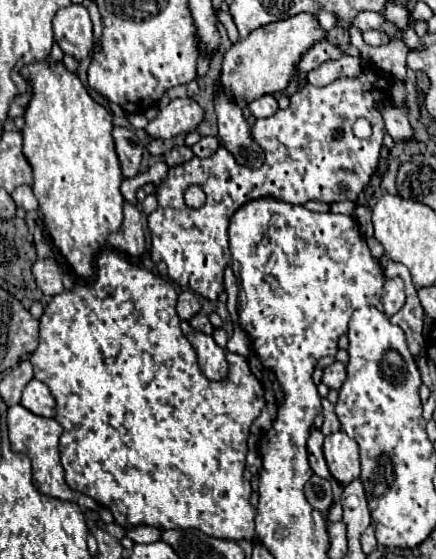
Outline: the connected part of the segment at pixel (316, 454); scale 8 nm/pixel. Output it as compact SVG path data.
M312 429L312 435L308 439L308 459L310 459L310 467L318 477L324 477L328 481L332 481L332 475L328 471L328 465L324 461L324 453L322 453L322 443L324 443L324 435L320 429Z

